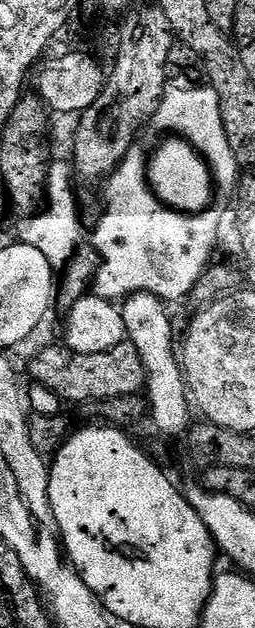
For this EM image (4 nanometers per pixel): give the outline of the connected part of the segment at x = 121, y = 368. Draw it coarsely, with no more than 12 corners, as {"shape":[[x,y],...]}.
{"shape":[[131,342],[102,354],[44,348],[33,381],[83,406],[145,391]]}

